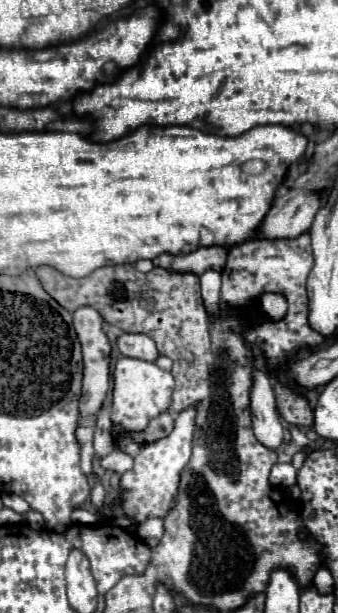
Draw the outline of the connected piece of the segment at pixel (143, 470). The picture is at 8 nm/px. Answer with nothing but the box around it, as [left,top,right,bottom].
[121,408,195,522]

